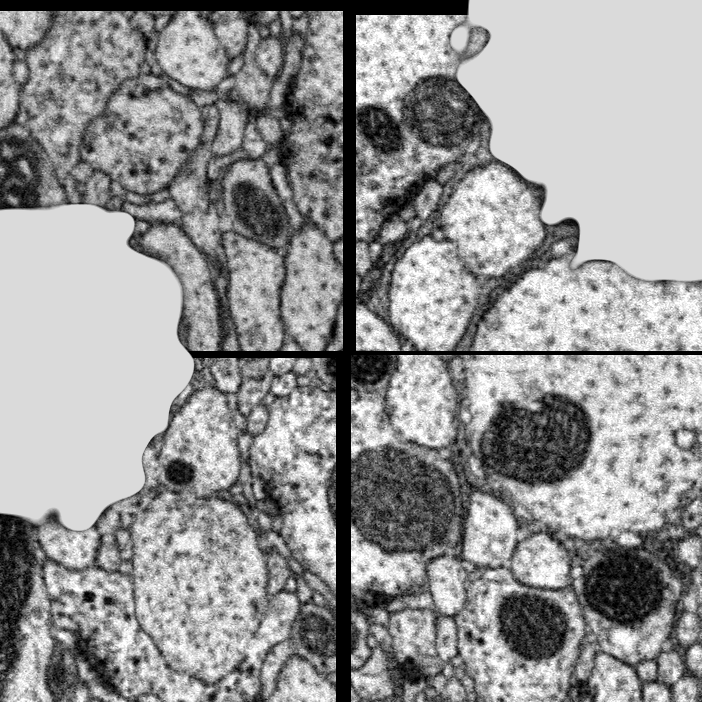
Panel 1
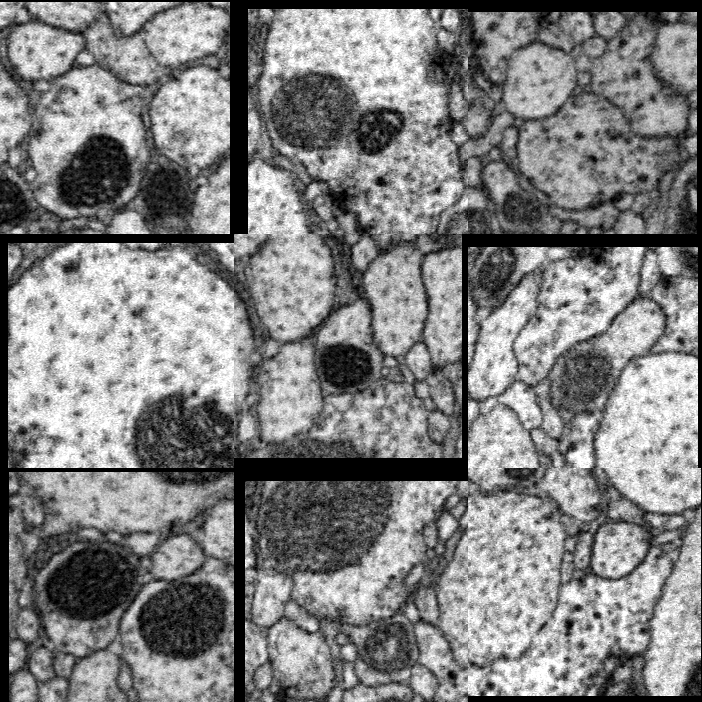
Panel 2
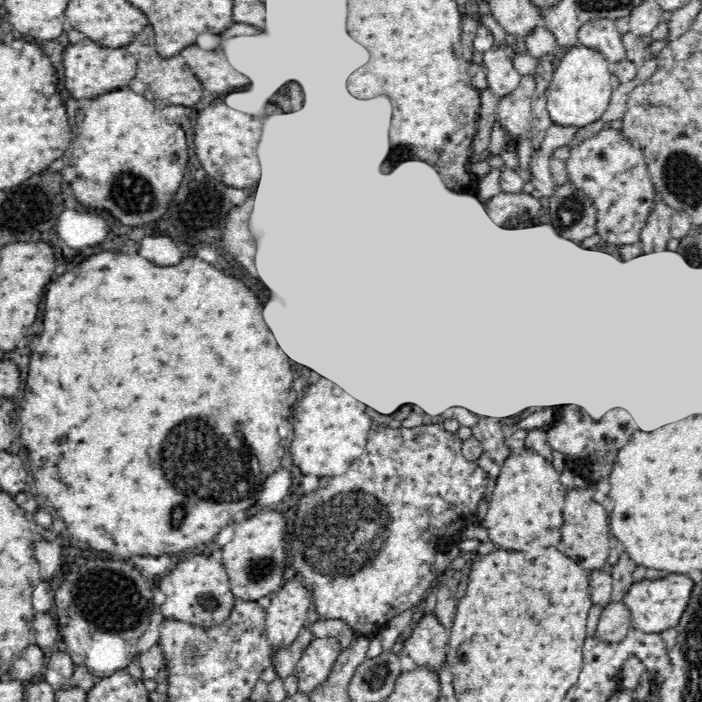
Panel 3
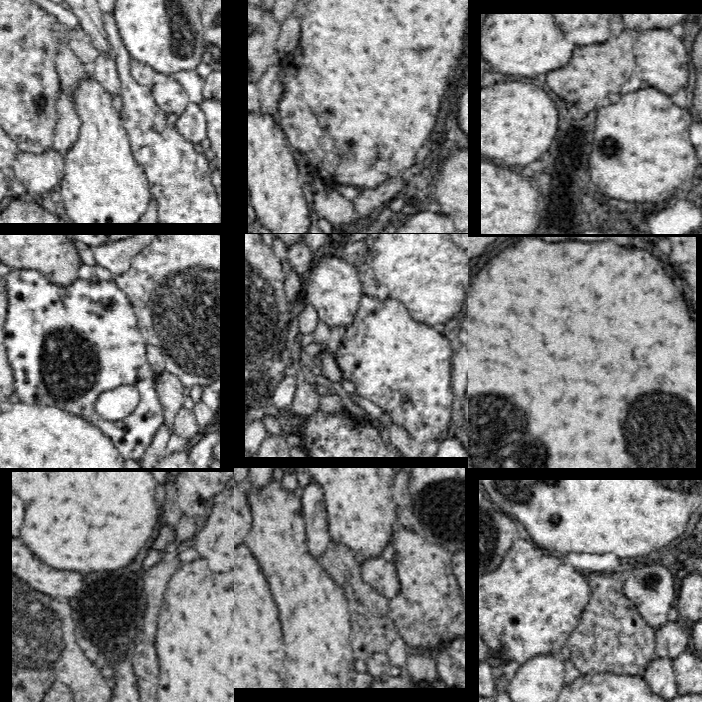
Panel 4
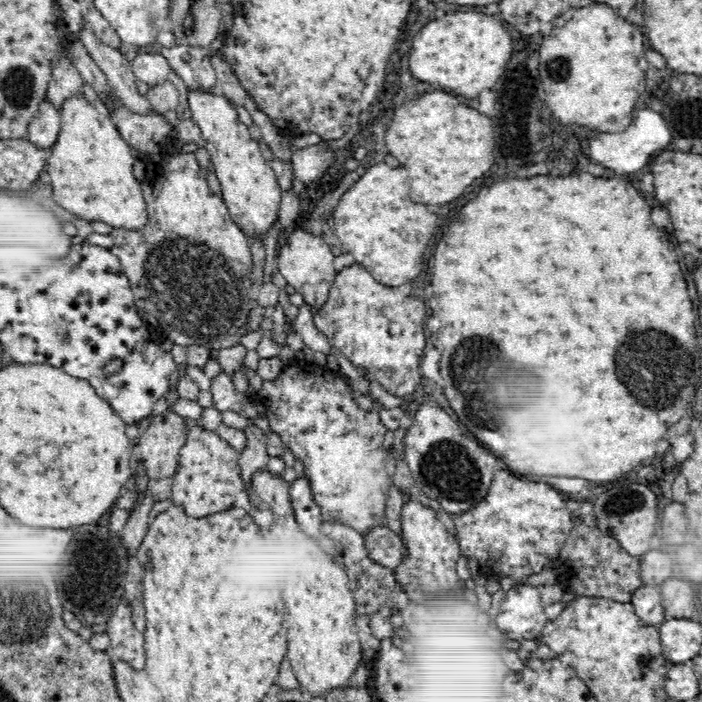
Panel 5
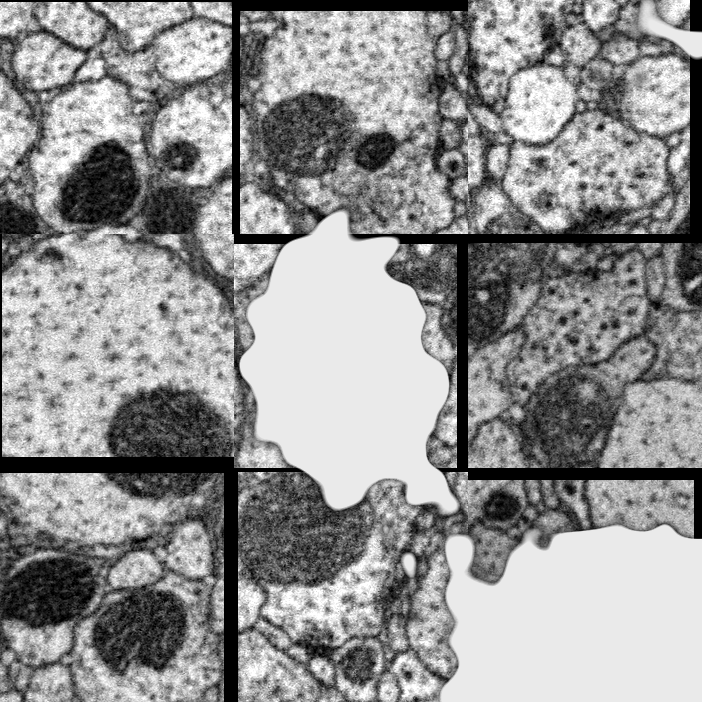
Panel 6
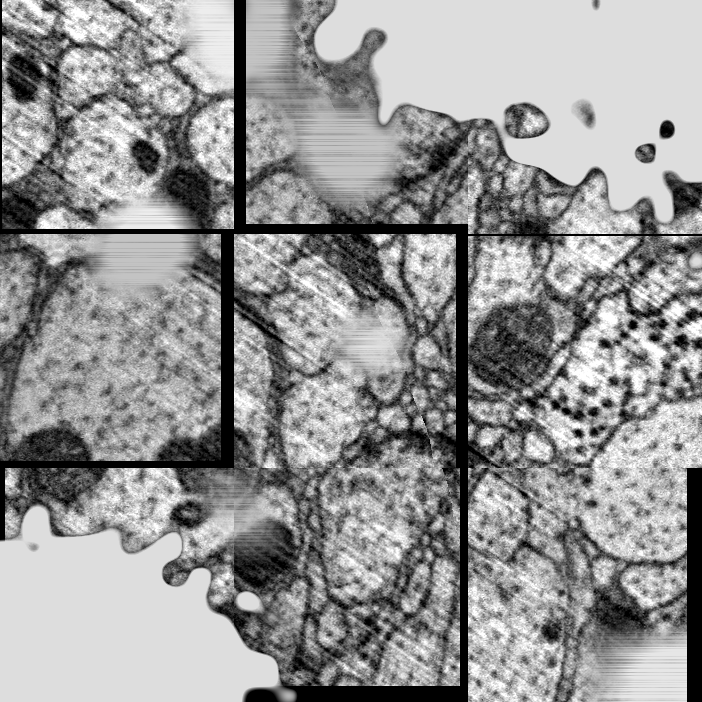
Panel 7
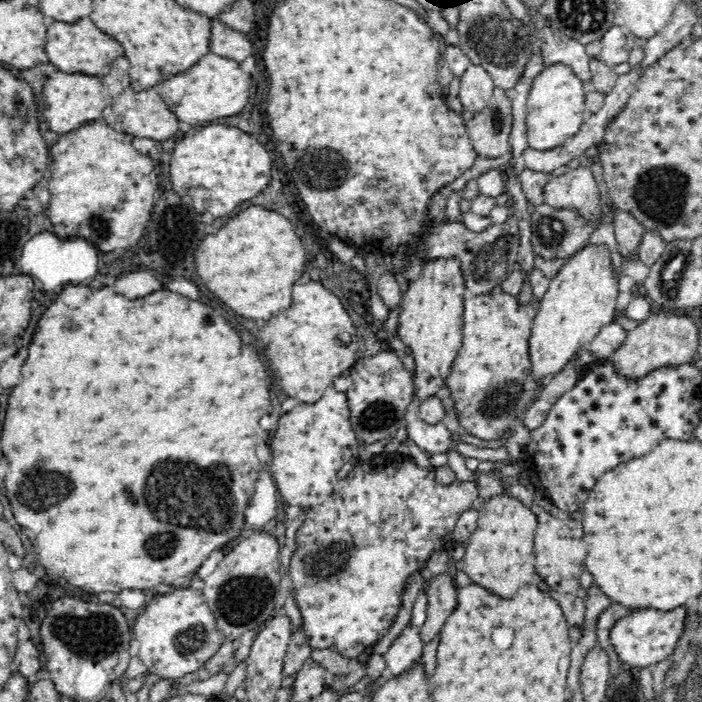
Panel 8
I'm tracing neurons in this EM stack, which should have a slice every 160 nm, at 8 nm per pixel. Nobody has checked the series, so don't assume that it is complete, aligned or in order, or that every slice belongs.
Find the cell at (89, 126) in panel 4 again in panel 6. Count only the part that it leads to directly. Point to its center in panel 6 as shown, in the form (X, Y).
(483, 393)

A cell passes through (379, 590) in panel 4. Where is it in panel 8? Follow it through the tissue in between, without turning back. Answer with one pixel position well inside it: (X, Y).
(310, 683)

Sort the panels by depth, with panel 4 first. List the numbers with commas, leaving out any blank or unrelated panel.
4, 5, 7, 8, 3, 1, 2, 6

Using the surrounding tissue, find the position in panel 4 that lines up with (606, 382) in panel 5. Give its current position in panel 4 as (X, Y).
(615, 448)

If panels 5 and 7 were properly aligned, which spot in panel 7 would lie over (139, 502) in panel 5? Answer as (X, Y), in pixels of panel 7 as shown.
(561, 551)

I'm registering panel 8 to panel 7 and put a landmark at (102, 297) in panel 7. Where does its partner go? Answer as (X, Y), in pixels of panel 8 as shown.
(98, 324)

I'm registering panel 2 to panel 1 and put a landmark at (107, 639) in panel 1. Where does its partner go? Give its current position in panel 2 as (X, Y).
(580, 649)

